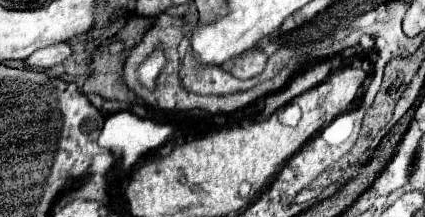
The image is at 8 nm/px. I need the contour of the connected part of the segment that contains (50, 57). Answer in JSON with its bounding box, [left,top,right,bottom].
[25,43,71,69]

